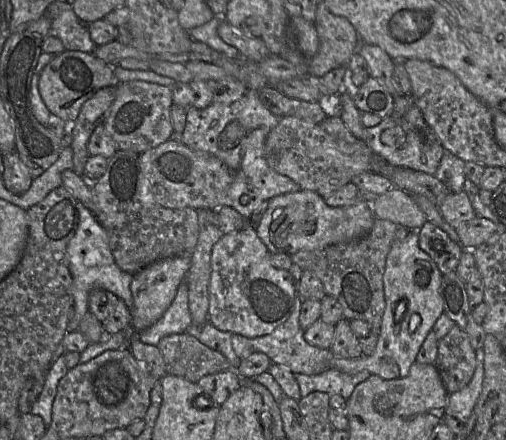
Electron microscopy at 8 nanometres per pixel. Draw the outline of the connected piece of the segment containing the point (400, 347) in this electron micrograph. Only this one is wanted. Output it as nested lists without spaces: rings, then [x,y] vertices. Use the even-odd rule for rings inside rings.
[[[410,230],[403,240],[392,245],[387,255],[383,275],[386,307],[374,353],[354,359],[343,359],[334,355],[328,369],[334,368],[350,375],[367,371],[383,379],[398,379],[406,377],[411,365],[417,362],[416,358],[424,340],[437,319],[444,313],[439,293],[443,273],[431,257],[419,247],[418,233],[419,230]],[[400,300],[404,300],[405,305],[395,316],[394,311]]]

